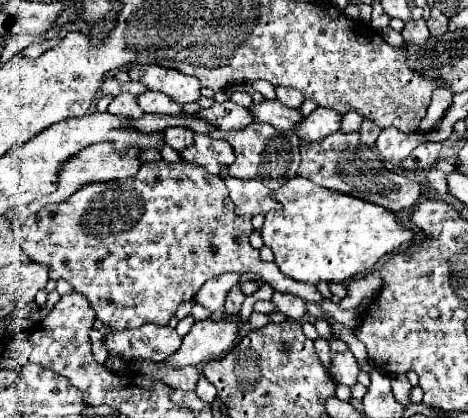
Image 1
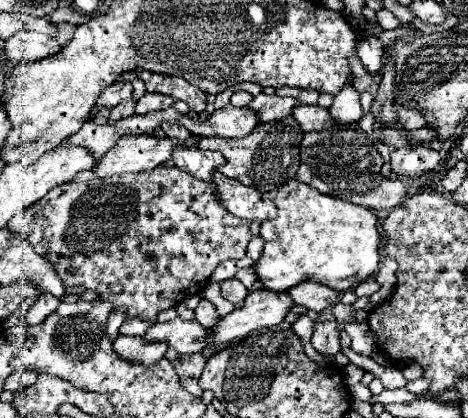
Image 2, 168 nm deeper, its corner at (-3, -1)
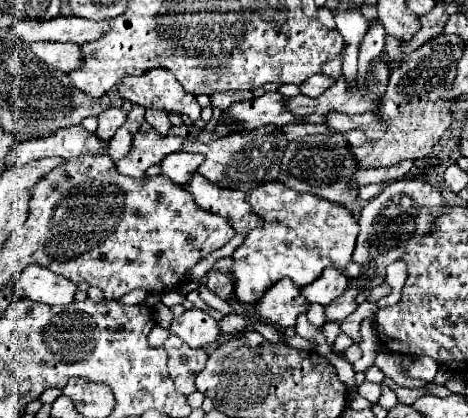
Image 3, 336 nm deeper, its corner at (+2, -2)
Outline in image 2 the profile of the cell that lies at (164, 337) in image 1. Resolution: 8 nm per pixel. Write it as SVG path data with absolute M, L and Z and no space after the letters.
M175 317L167 323L153 323L145 333L147 341L165 341L179 353L197 353L207 345L207 329L197 321Z

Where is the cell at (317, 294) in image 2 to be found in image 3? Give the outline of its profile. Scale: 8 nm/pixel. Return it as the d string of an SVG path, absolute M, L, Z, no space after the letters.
M326 268L326 272L322 272L322 276L314 280L314 284L308 284L302 288L302 296L310 304L318 302L322 306L328 306L338 296L342 296L346 286L348 286L348 278L340 270Z

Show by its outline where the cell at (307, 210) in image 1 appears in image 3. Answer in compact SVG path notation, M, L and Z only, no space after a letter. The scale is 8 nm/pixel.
M278 180L256 188L248 194L248 202L252 212L264 220L264 226L262 230L252 230L232 256L234 266L230 270L236 278L234 292L240 302L254 304L262 298L266 288L282 278L290 278L300 288L312 284L328 266L338 268L348 278L358 278L364 272L364 266L352 260L358 220L346 206L318 200L318 196L298 194Z

